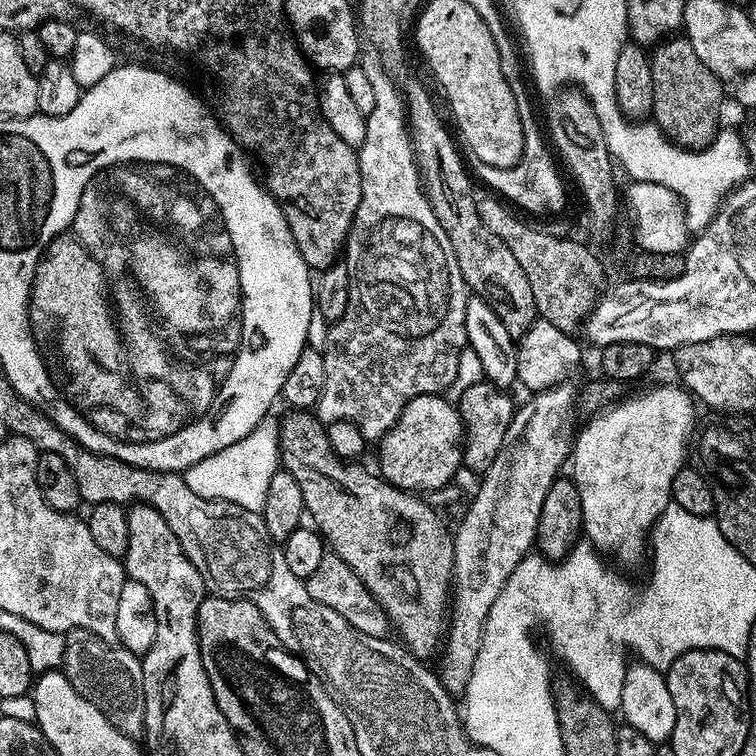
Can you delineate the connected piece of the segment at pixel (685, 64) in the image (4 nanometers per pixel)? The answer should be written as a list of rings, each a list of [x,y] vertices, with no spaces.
[[[687,38],[665,39],[655,45],[650,59],[654,92],[650,116],[656,127],[677,148],[709,148],[716,141],[716,134],[722,128],[720,107],[724,104],[725,85],[720,77],[712,73],[710,66],[706,66],[702,58],[698,58],[698,53],[694,46],[690,46]]]

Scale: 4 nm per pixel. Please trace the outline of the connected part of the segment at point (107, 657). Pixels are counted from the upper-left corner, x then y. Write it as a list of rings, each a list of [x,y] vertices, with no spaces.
[[[75,628],[63,635],[65,652],[62,671],[70,686],[74,686],[74,690],[78,690],[78,694],[82,694],[86,702],[98,706],[98,710],[102,710],[110,726],[114,726],[127,736],[143,737],[146,698],[144,665],[141,657],[103,635],[87,632],[81,628]]]

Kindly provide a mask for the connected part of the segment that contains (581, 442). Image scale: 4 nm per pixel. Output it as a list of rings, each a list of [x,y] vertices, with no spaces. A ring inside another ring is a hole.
[[[683,387],[654,388],[592,416],[575,437],[570,452],[570,479],[581,495],[583,535],[605,557],[613,556],[620,564],[636,564],[643,556],[645,559],[650,533],[672,499],[674,474],[686,464],[684,451],[690,448],[688,431],[696,420],[692,403],[693,397]]]

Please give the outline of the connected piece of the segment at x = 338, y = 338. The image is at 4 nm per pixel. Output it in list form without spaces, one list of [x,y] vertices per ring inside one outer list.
[[[368,50],[363,53],[358,66],[366,70],[366,78],[370,78],[374,89],[374,111],[366,118],[366,142],[358,150],[360,157],[360,177],[362,178],[362,198],[358,202],[358,210],[352,219],[352,229],[348,231],[346,245],[346,263],[350,278],[350,298],[346,306],[346,314],[341,320],[335,321],[328,329],[328,337],[323,346],[324,361],[326,362],[326,386],[322,386],[322,398],[316,404],[315,415],[321,421],[349,420],[358,426],[365,441],[376,442],[385,436],[396,425],[396,419],[402,410],[414,398],[443,393],[454,382],[454,374],[458,374],[458,358],[463,348],[469,347],[466,332],[466,308],[470,297],[468,283],[462,278],[462,270],[458,270],[458,258],[454,258],[454,246],[450,246],[450,238],[446,238],[446,230],[438,226],[438,218],[434,218],[432,204],[422,187],[422,177],[416,166],[416,158],[409,136],[409,126],[406,123],[405,97],[392,85],[389,73],[381,64],[375,52]]]

